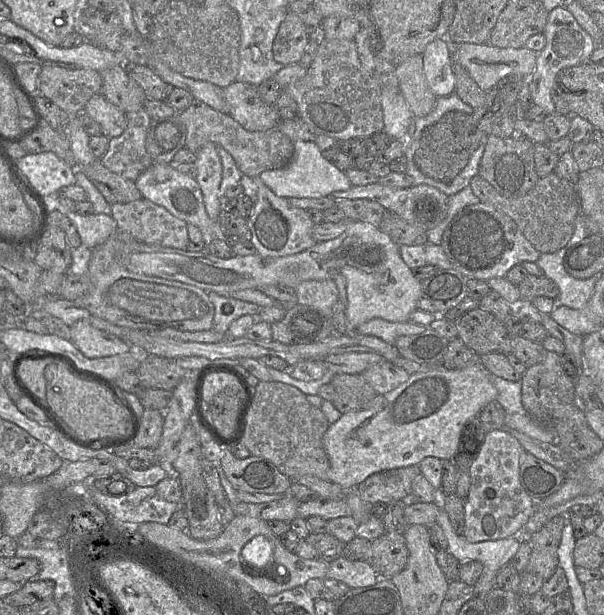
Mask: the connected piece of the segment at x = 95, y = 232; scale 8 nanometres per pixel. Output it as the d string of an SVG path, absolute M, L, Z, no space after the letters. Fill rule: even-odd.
M66 208L58 209L75 225L81 245L91 250L103 244L117 231L117 223L111 215L93 213L82 216Z

